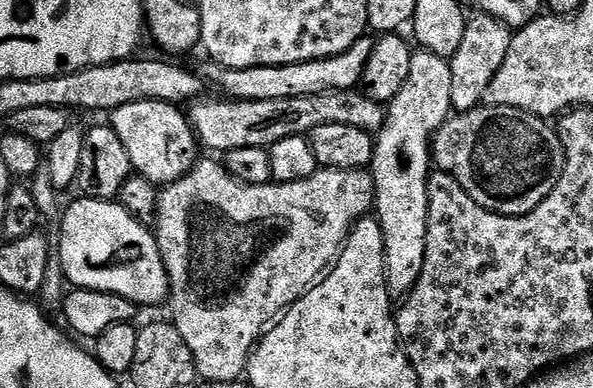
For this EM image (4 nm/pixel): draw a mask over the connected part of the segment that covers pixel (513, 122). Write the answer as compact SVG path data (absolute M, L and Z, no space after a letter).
M479 105L471 111L451 114L432 140L432 159L439 172L451 175L484 209L497 215L527 215L556 189L556 181L564 173L566 154L558 139L558 132L547 120L515 107L487 107Z

